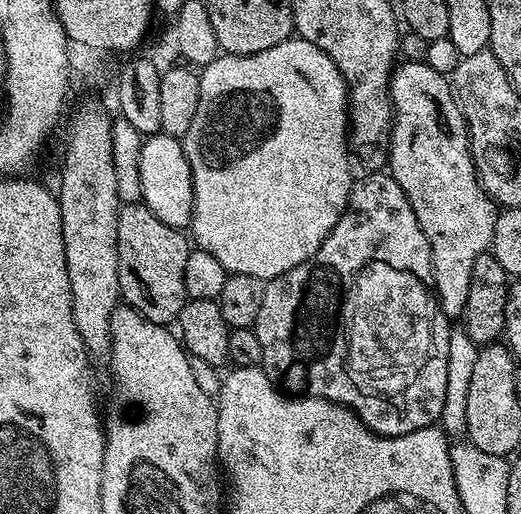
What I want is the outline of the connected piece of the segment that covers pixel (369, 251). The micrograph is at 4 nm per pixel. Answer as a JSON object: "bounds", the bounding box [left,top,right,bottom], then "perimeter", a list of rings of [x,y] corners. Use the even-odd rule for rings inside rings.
{"bounds":[255,171,450,436],"perimeter":[[[387,171],[368,172],[364,177],[357,179],[352,186],[352,192],[348,195],[348,205],[342,214],[342,218],[334,226],[334,230],[326,238],[326,242],[322,242],[319,248],[309,260],[302,262],[298,266],[294,266],[294,270],[286,270],[286,274],[276,276],[273,280],[267,281],[264,285],[264,293],[262,294],[262,310],[258,310],[258,318],[255,322],[255,330],[258,334],[258,342],[262,342],[262,367],[264,372],[271,378],[273,384],[285,393],[291,394],[293,397],[317,396],[323,400],[333,400],[336,404],[342,404],[346,408],[352,409],[360,420],[372,432],[377,432],[379,436],[401,436],[402,434],[410,434],[417,432],[423,428],[433,427],[439,421],[442,414],[442,402],[446,402],[446,362],[448,361],[448,351],[450,350],[450,342],[448,341],[448,333],[450,331],[449,317],[444,315],[440,308],[440,302],[436,298],[434,285],[432,282],[432,255],[430,254],[430,246],[426,242],[426,234],[422,234],[422,226],[418,226],[418,218],[414,218],[414,210],[410,206],[410,202],[406,198],[406,194],[402,190],[402,186],[398,186],[398,182]]]}

